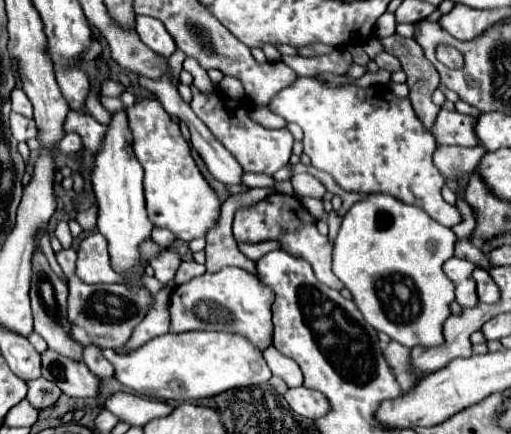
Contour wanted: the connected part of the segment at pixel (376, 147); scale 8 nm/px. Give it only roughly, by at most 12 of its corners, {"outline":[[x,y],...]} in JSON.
{"outline":[[298,77],[268,109],[344,191],[446,227],[436,139],[388,87]]}

